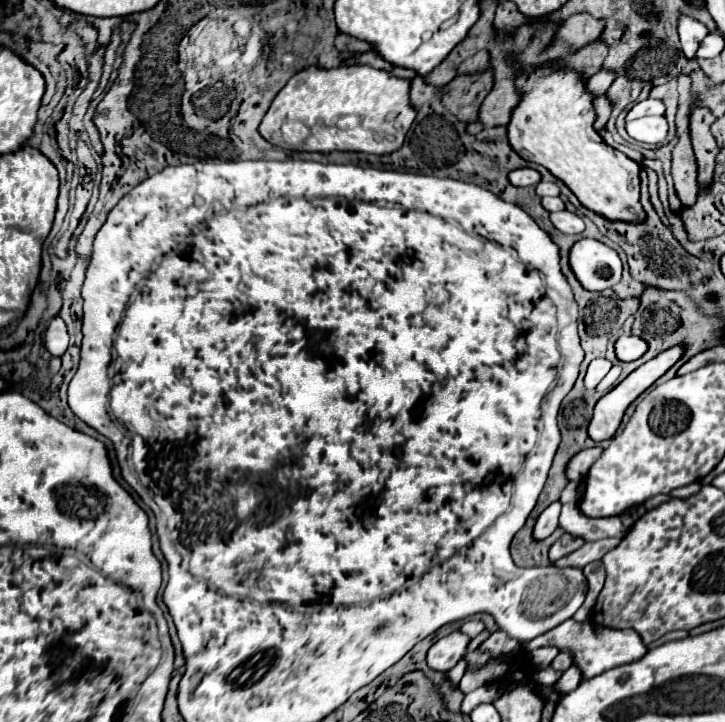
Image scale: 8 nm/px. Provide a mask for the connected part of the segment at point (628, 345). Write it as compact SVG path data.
M623 335L615 343L615 355L619 361L635 361L647 351L647 343L635 335Z

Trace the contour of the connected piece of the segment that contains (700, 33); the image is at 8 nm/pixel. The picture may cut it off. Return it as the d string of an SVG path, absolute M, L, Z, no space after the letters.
M679 15L679 37L681 37L683 53L687 59L695 59L695 51L707 33L709 33L707 27L695 17Z

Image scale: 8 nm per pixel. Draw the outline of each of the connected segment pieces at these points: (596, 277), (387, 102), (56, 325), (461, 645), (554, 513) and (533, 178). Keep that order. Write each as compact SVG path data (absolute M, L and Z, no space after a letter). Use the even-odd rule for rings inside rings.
M579 239L571 249L571 269L587 291L605 291L621 281L621 259L597 239Z
M309 67L297 73L273 99L265 119L259 125L259 133L273 145L289 151L359 151L371 155L385 155L397 151L415 119L415 111L409 103L409 81L393 77L373 67L337 67L317 69Z
M53 317L49 327L47 327L47 335L45 335L45 347L51 351L51 355L61 357L65 353L69 345L69 333L67 333L67 325L61 317Z
M453 631L431 645L427 653L427 665L431 669L449 671L465 655L467 645L469 645L469 637L461 631Z
M555 501L553 505L549 505L537 519L537 525L535 525L535 539L545 539L549 537L557 525L559 525L559 513L561 513L561 501Z
M515 169L509 173L509 181L515 187L529 187L529 185L537 185L541 181L541 175L535 169Z

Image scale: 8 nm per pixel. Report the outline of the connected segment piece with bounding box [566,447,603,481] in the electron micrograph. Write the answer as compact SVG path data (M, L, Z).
M593 447L584 449L573 456L567 464L567 478L569 481L580 481L587 474L593 463L601 456L603 449Z

